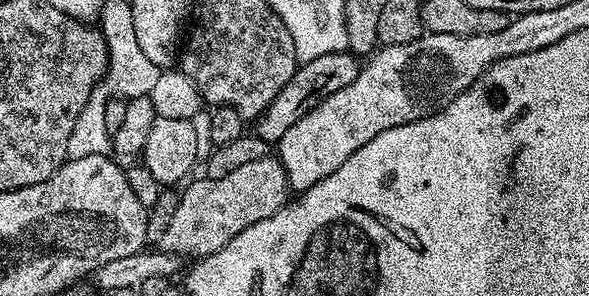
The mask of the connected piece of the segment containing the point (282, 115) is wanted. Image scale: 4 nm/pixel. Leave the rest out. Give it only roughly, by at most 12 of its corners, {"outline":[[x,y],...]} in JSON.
{"outline":[[351,52],[297,65],[255,119],[266,143],[298,124],[326,96],[353,82]]}

